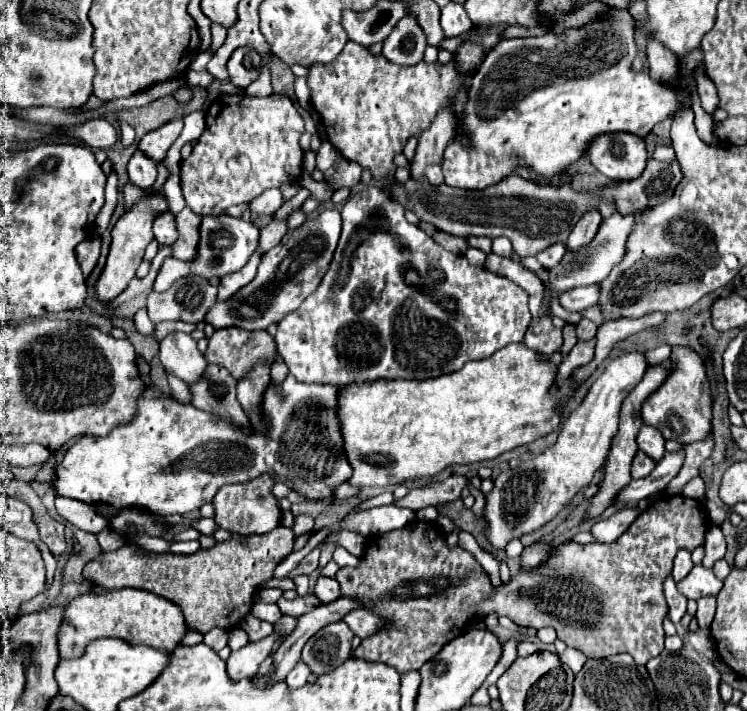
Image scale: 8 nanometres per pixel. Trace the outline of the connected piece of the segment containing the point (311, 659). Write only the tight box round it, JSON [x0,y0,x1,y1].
[302,621,354,675]

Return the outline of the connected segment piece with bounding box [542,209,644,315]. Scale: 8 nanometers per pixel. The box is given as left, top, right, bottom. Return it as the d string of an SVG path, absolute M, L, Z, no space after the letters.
M640 209L636 213L630 213L630 215L622 215L620 211L614 211L608 219L604 219L600 223L600 229L598 229L596 237L586 247L582 247L578 251L566 251L566 255L562 257L562 261L556 267L548 269L550 283L544 285L542 311L550 315L550 299L552 299L552 293L562 295L564 291L570 291L570 289L576 289L576 287L582 287L582 285L602 283L610 275L610 271L624 259L628 235L632 233L632 227L640 221L640 215L642 213L644 213L644 209Z

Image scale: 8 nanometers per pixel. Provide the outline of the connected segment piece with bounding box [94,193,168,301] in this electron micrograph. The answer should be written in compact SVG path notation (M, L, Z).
M154 193L142 201L138 201L132 209L128 209L118 223L112 229L112 243L110 243L110 253L106 259L106 265L94 285L94 295L98 301L110 301L114 297L118 297L130 283L130 279L136 275L136 269L140 265L140 261L144 259L144 249L146 245L154 239L152 235L152 221L154 221L154 213L162 213L168 209L168 201L164 197L164 193Z

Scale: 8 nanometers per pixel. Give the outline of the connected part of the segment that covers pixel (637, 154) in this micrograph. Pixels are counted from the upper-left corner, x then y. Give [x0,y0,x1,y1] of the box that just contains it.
[586,133,648,181]

